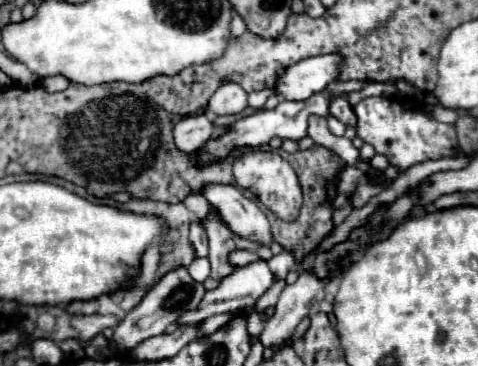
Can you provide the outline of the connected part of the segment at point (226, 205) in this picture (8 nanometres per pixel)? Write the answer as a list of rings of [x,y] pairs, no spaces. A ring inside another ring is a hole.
[[[204,183],[200,193],[208,199],[208,203],[220,213],[220,217],[236,235],[260,245],[272,241],[268,219],[252,199],[246,199],[240,193],[238,187]]]

